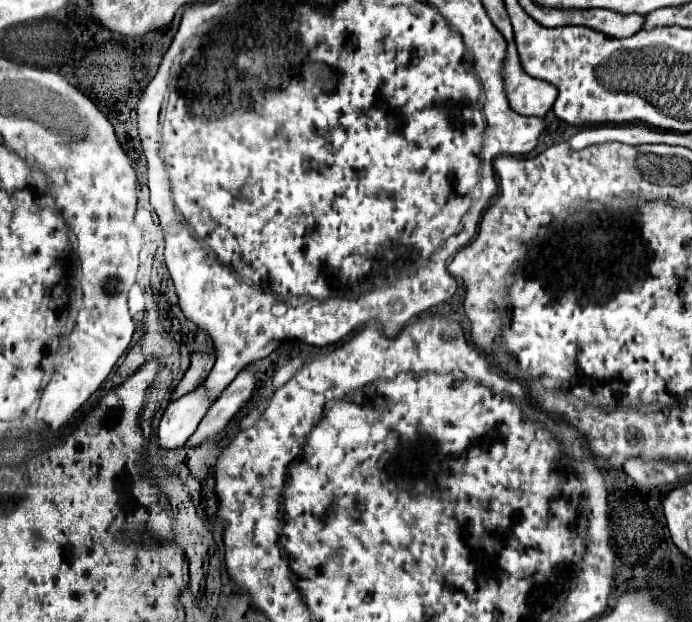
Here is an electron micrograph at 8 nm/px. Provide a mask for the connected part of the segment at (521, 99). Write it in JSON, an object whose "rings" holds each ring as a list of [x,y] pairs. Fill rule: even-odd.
{"rings":[[[513,41],[507,47],[505,59],[505,91],[513,111],[517,111],[519,115],[533,117],[543,117],[553,107],[553,101],[557,97],[555,85],[549,85],[549,81],[529,77],[521,69],[521,61],[517,57]]]}

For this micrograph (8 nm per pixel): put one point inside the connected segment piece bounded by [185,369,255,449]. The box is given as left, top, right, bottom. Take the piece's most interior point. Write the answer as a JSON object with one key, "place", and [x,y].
{"place":[231,400]}

